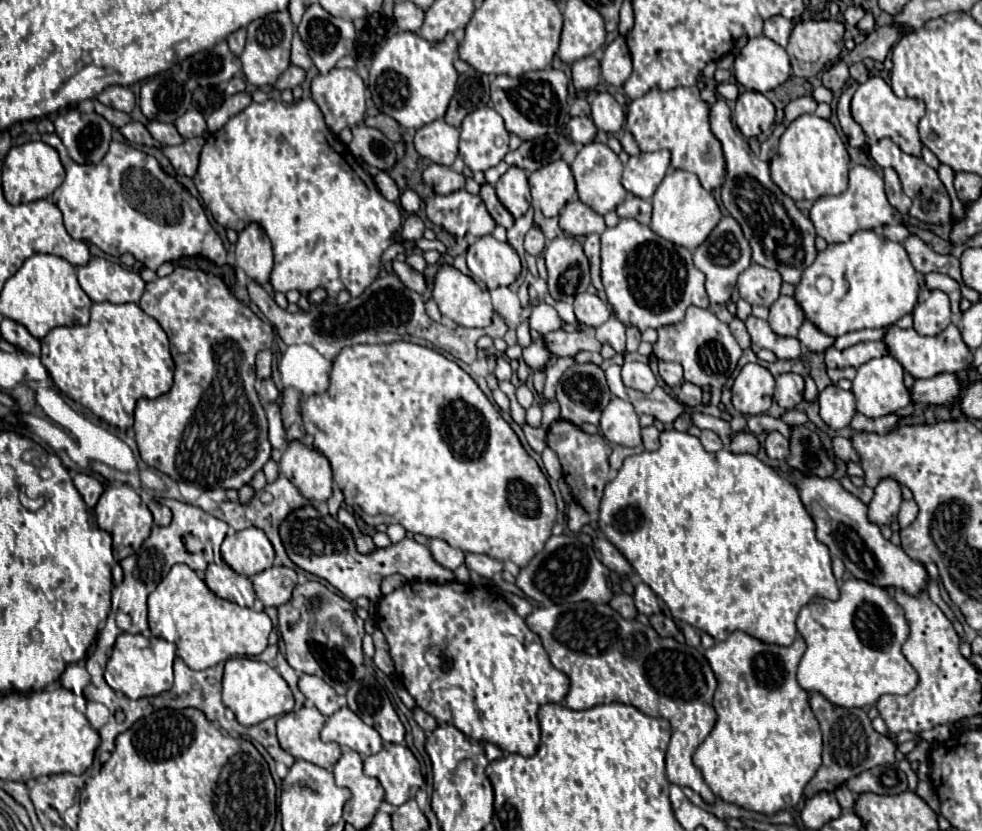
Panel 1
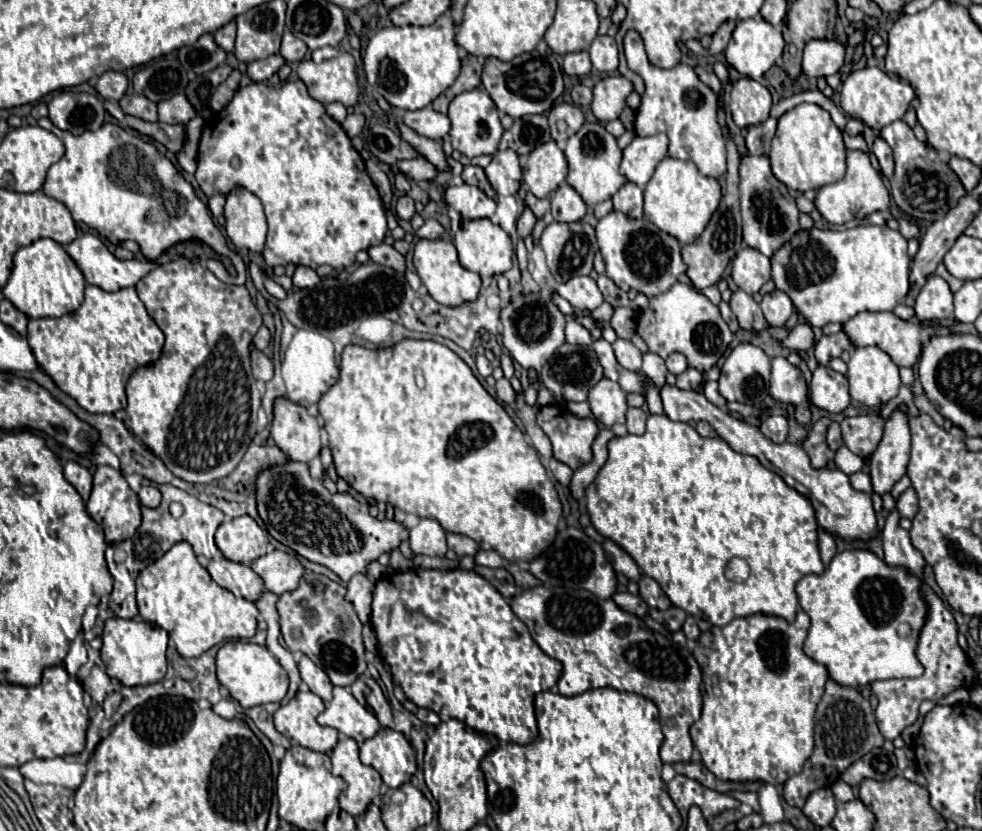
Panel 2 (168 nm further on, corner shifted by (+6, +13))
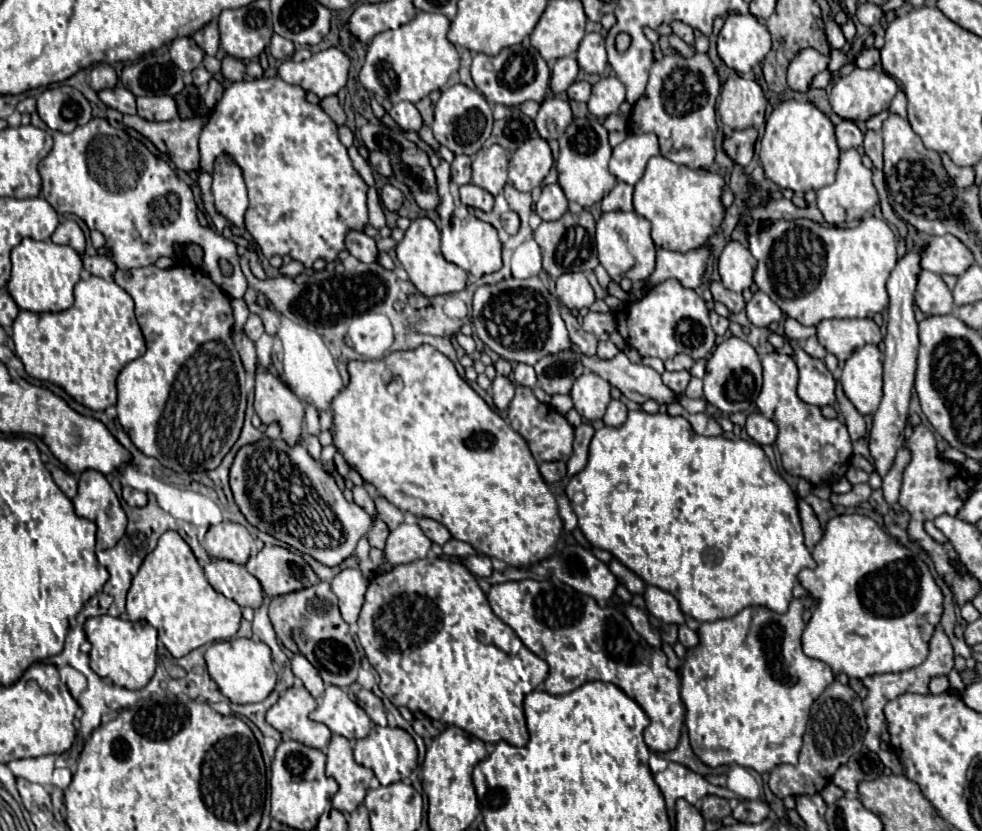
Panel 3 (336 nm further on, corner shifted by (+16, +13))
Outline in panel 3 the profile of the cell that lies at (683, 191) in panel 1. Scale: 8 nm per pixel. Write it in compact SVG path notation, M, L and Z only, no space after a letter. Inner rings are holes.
M654 156L648 160L644 176L634 186L634 210L652 224L652 240L658 248L688 252L720 232L724 218L724 206L720 204L722 190L722 176L674 164L664 156Z

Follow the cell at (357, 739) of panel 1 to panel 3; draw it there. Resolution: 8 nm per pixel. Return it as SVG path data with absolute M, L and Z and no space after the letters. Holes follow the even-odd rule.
M328 686L320 706L310 714L314 722L322 722L332 734L344 736L350 742L368 736L372 720L368 714L348 698L348 694L338 686Z

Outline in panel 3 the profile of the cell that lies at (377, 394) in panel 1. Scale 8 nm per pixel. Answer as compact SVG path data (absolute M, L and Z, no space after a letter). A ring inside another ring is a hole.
M422 344L414 350L398 350L392 352L380 360L350 360L348 362L348 374L350 374L350 382L338 392L338 396L334 396L334 400L330 402L330 408L334 412L334 424L332 424L332 438L334 438L334 446L336 450L344 456L346 464L352 466L364 482L372 484L378 494L382 498L386 498L390 504L394 504L398 510L402 512L410 512L416 518L432 518L440 524L444 524L450 534L456 540L468 542L470 546L476 548L476 552L486 554L488 558L496 558L506 562L508 566L530 566L530 564L538 564L540 560L548 558L554 552L556 540L560 536L562 530L562 520L558 516L558 504L556 498L552 496L550 488L546 486L546 482L542 480L540 472L538 472L538 464L532 458L532 452L526 444L526 440L514 432L470 386L468 382L456 372L454 364L436 348Z

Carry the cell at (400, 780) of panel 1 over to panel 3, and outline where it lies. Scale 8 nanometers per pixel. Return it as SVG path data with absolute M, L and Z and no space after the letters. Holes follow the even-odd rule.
M374 726L370 730L370 734L366 738L362 738L362 740L358 740L356 746L354 746L354 760L360 766L370 768L374 772L374 776L380 780L382 786L388 786L388 784L400 782L402 778L408 778L412 768L416 766L416 758L418 758L416 744L412 740L412 736L408 732L404 732L402 728Z

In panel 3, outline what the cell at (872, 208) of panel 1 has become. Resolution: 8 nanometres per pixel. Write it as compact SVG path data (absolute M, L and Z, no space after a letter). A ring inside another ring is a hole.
M850 148L840 154L840 168L836 172L836 180L830 186L824 186L816 190L816 206L830 224L844 224L852 222L860 216L864 216L868 210L872 210L878 204L878 194L872 184L872 172L862 164L860 154Z

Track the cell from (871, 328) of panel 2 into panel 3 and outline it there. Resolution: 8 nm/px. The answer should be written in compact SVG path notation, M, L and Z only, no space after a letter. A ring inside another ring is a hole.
M872 318L822 320L816 328L824 348L838 360L846 360L862 344L878 346L884 340L878 324Z

